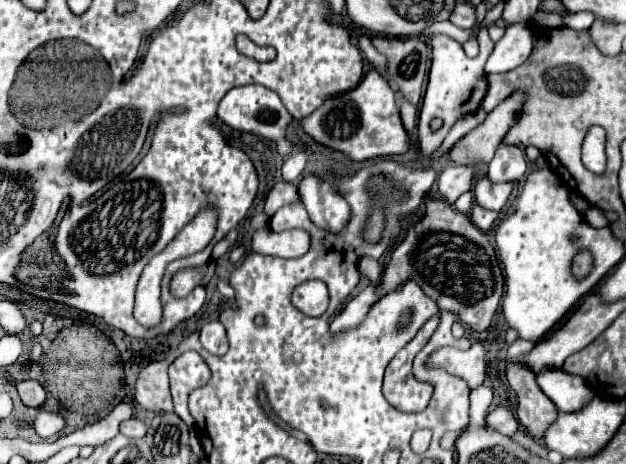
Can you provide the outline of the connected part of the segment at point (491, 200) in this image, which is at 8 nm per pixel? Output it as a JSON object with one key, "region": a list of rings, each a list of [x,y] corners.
{"region":[[[482,177],[476,181],[474,185],[474,197],[476,197],[476,203],[484,209],[490,209],[490,211],[500,211],[510,193],[512,193],[512,183],[500,183],[500,185],[494,185],[490,183],[488,177]]]}

